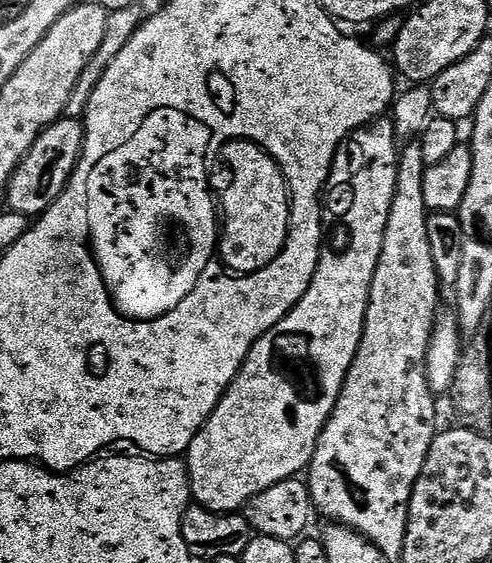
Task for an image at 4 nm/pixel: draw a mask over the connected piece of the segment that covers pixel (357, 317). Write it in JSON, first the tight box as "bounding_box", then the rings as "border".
{"bounding_box":[186,120,401,514],"border":[[[391,120],[371,122],[340,142],[325,187],[329,229],[319,254],[317,272],[313,272],[313,280],[298,304],[253,344],[231,387],[224,392],[223,399],[186,452],[192,499],[206,510],[218,514],[242,511],[247,501],[265,492],[265,488],[302,475],[310,467],[317,440],[331,419],[361,344],[373,272],[377,272],[377,260],[381,260],[385,228],[393,208],[400,153],[401,146],[396,142]]]}

